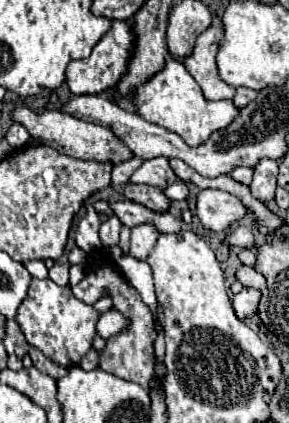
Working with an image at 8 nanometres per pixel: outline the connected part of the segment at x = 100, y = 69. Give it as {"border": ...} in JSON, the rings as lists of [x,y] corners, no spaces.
{"border":[[[114,20],[110,32],[94,46],[92,54],[84,60],[72,60],[66,68],[66,84],[70,88],[72,94],[100,94],[104,90],[108,90],[110,86],[114,86],[120,76],[126,72],[126,62],[130,56],[130,48],[134,42],[134,34],[132,34],[132,26],[130,22],[120,22]]]}

